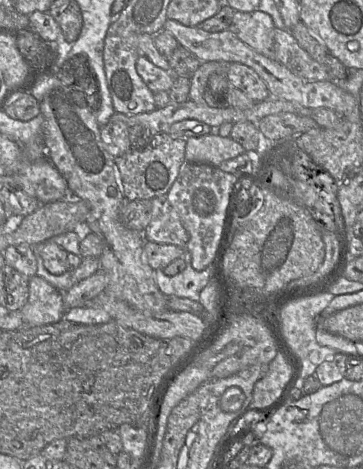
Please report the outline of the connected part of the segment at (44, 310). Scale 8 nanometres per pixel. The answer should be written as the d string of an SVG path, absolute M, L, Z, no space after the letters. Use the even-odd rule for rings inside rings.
M38 275L29 278L28 289L28 300L20 309L24 327L53 324L63 319L66 309L61 291Z

